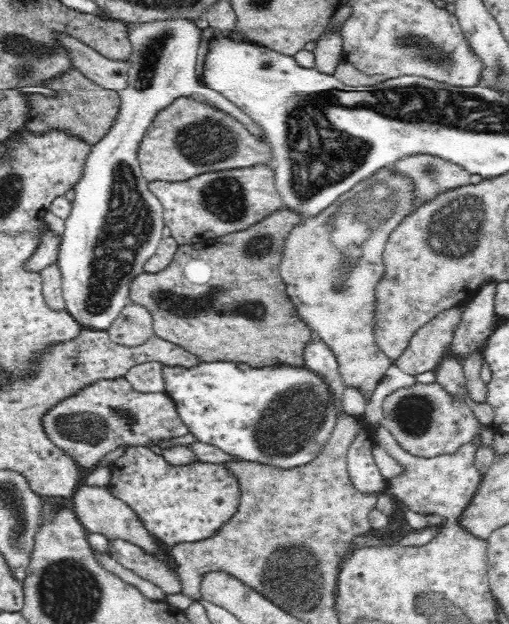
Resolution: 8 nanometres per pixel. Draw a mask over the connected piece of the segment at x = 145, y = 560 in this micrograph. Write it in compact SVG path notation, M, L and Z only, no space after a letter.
M122 539L110 540L110 549L108 549L112 559L120 563L122 567L130 569L139 577L148 582L154 583L167 595L180 593L182 581L178 573L174 572L165 561L155 555L148 555L128 541Z

